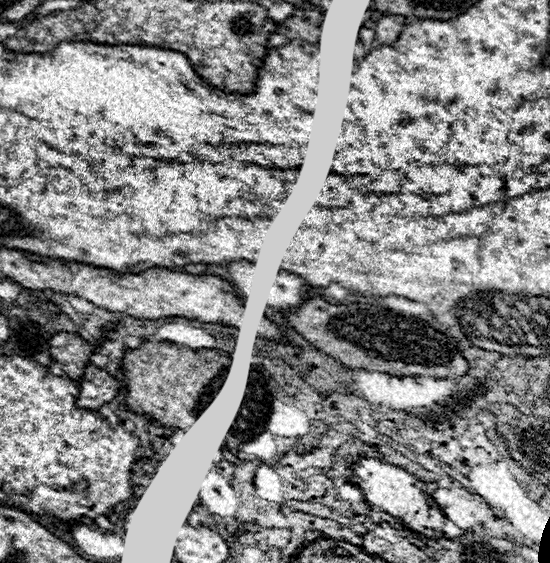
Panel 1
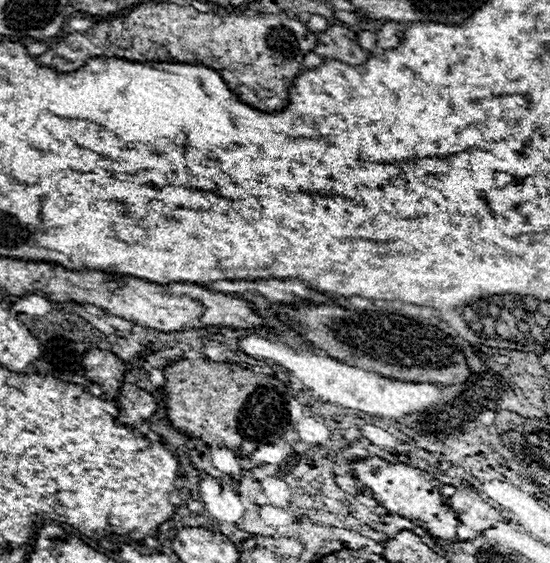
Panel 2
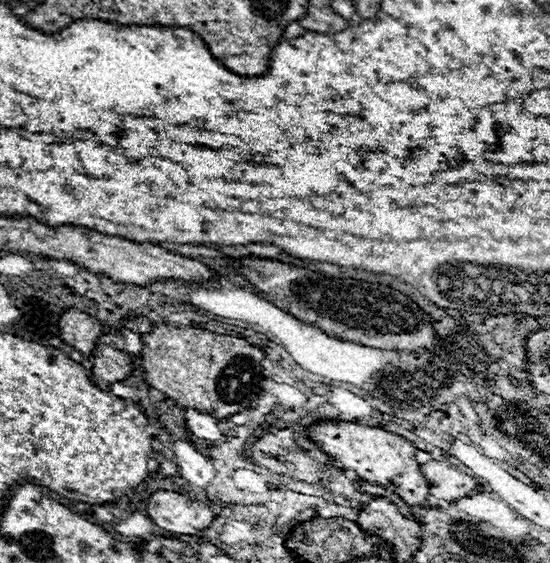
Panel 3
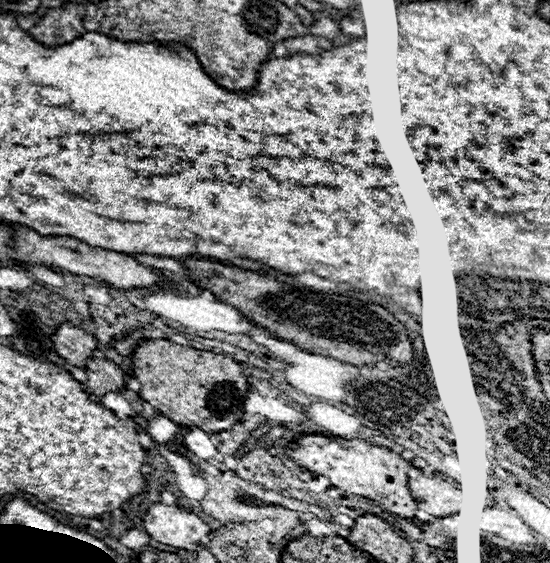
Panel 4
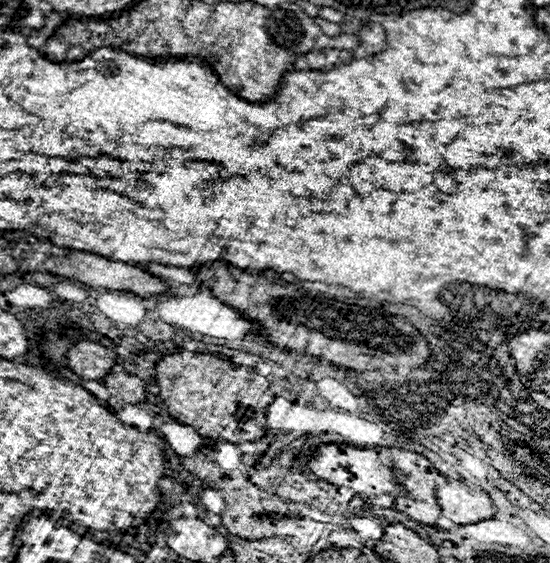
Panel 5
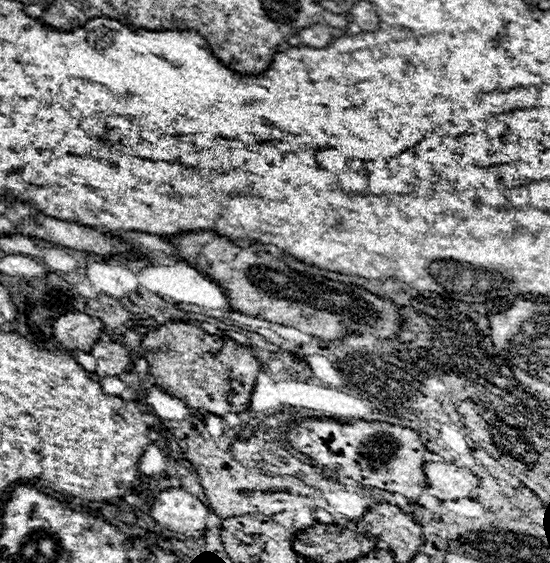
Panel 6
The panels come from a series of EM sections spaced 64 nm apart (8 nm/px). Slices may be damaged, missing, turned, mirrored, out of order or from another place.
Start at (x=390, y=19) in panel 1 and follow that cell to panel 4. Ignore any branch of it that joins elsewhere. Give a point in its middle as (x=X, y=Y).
(x=354, y=26)

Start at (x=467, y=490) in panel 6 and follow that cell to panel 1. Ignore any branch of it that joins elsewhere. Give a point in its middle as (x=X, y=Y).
(x=458, y=504)

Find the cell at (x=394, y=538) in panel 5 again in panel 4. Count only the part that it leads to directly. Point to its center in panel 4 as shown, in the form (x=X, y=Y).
(x=372, y=535)

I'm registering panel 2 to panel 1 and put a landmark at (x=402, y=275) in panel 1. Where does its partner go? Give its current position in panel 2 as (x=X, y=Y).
(x=419, y=282)

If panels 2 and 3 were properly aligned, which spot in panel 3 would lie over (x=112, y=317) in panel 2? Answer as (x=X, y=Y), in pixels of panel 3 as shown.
(x=90, y=280)

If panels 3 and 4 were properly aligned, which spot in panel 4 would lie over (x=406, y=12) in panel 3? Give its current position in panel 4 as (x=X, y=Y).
(x=420, y=25)

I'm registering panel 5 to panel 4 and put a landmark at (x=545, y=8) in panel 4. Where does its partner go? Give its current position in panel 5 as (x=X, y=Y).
(x=545, y=16)

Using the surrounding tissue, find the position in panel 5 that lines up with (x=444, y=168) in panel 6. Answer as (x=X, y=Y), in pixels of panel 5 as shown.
(x=453, y=191)

